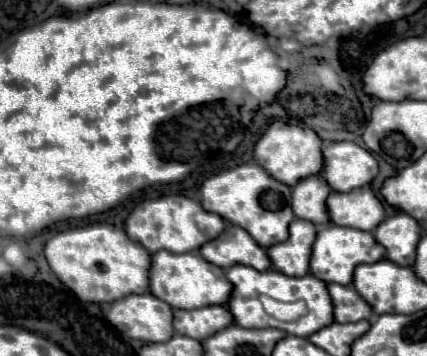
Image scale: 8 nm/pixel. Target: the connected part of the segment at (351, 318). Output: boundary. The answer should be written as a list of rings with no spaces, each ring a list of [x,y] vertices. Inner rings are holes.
[[[330,283],[328,291],[334,303],[334,317],[338,323],[356,323],[372,317],[372,307],[360,297],[354,285]]]

